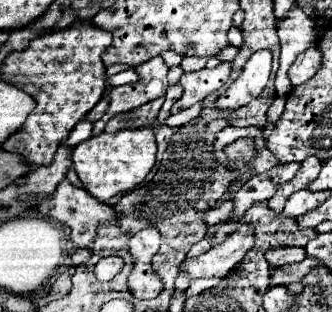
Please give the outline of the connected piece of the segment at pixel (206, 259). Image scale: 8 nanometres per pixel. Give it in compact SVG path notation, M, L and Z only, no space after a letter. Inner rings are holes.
M250 224L240 226L230 238L226 238L222 244L214 246L206 254L200 254L198 258L186 260L180 270L194 278L224 278L252 248L254 244L254 228Z

